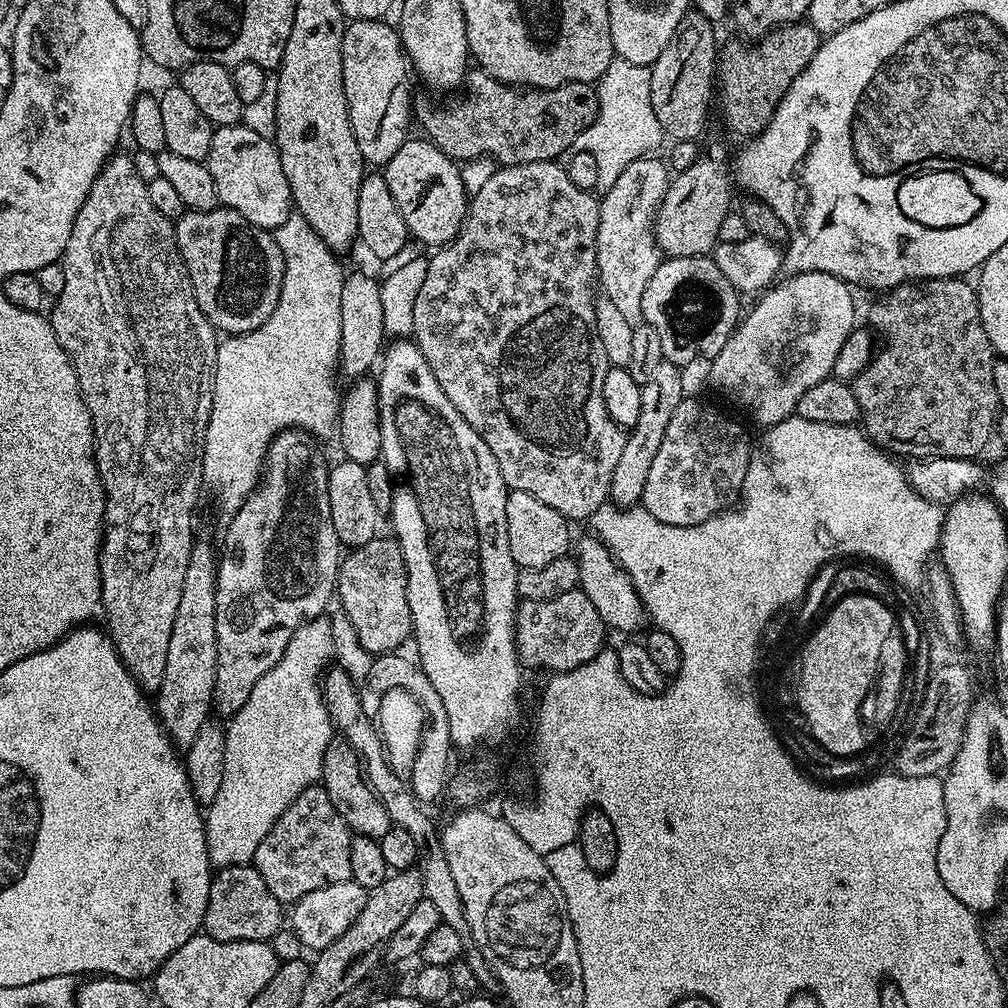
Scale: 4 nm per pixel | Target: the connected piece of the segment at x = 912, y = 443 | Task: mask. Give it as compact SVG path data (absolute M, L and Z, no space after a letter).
M944 276L940 280L900 284L881 295L884 297L876 308L876 324L884 335L884 349L873 355L851 386L854 398L858 398L863 431L877 448L889 454L917 460L967 460L979 457L979 452L994 440L1002 412L998 390L994 390L997 357L982 326L977 289L966 281Z

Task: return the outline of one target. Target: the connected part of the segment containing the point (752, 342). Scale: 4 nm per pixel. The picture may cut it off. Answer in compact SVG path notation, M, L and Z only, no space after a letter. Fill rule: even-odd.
M806 270L797 276L789 276L781 279L775 286L769 287L757 299L761 300L749 312L747 309L746 315L737 324L736 329L732 331L732 336L726 342L726 346L722 346L720 353L710 362L713 386L721 388L726 395L733 396L760 423L760 426L771 426L793 415L796 411L798 398L802 398L802 394L806 394L806 390L810 390L810 386L815 386L817 382L822 382L832 376L834 358L838 358L838 350L842 350L842 342L846 342L846 338L851 334L852 329L857 327L858 320L856 320L855 314L852 313L852 292L853 289L845 284L844 281L838 279L834 274L822 274L819 270Z

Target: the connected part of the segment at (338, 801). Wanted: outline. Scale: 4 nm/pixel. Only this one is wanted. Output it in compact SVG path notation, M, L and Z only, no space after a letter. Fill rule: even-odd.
M334 738L326 747L322 758L320 780L326 794L330 794L330 802L334 802L334 810L342 814L349 832L380 841L394 827L390 814L386 814L386 806L378 802L378 798L372 792L372 787L364 777L360 756L344 739Z

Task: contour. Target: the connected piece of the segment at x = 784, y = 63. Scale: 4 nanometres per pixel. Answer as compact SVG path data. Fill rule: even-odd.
M806 22L785 24L782 28L774 28L771 32L759 37L758 42L744 42L748 44L723 45L718 56L718 104L724 111L724 124L732 132L740 136L755 138L768 127L772 120L774 110L780 104L780 99L786 94L786 90L806 70L806 66L814 58L814 54L820 49L822 37Z

